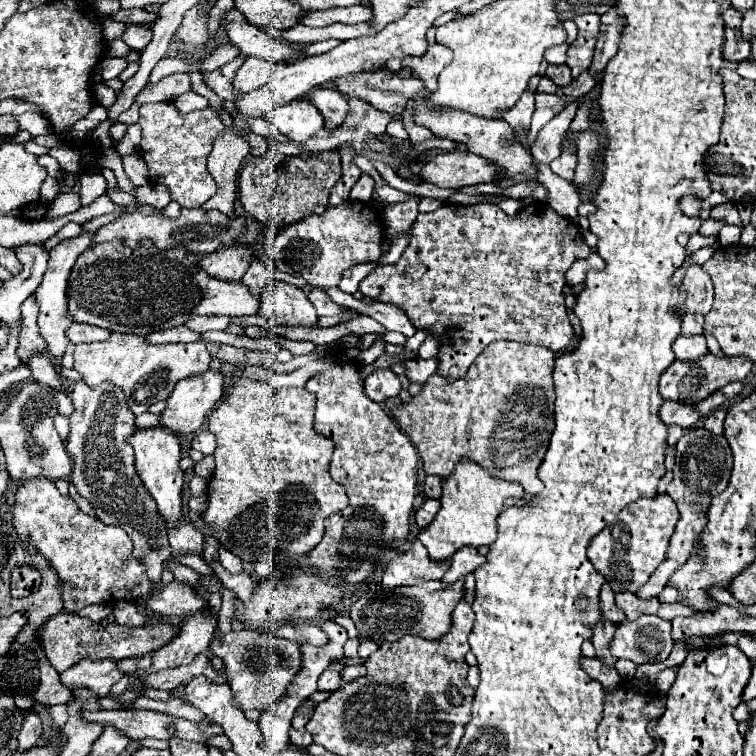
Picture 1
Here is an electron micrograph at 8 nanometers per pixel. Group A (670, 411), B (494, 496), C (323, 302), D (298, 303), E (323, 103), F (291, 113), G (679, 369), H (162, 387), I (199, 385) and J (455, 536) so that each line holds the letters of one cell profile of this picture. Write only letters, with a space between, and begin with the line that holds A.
A
B J
C
D
E
F
G
H
I

